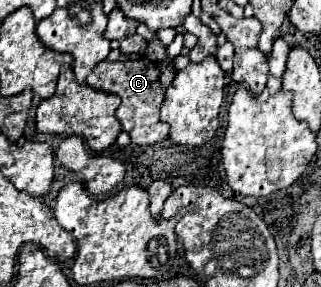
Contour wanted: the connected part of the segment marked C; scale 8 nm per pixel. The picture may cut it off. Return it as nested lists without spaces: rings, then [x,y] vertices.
[[[139,56],[137,60],[117,60],[117,62],[99,62],[89,78],[87,84],[93,88],[101,88],[105,92],[117,94],[121,98],[121,106],[117,110],[117,118],[125,132],[129,132],[133,144],[155,144],[167,138],[169,124],[159,120],[159,104],[163,102],[163,86],[159,82],[159,66],[151,62],[147,56]]]

